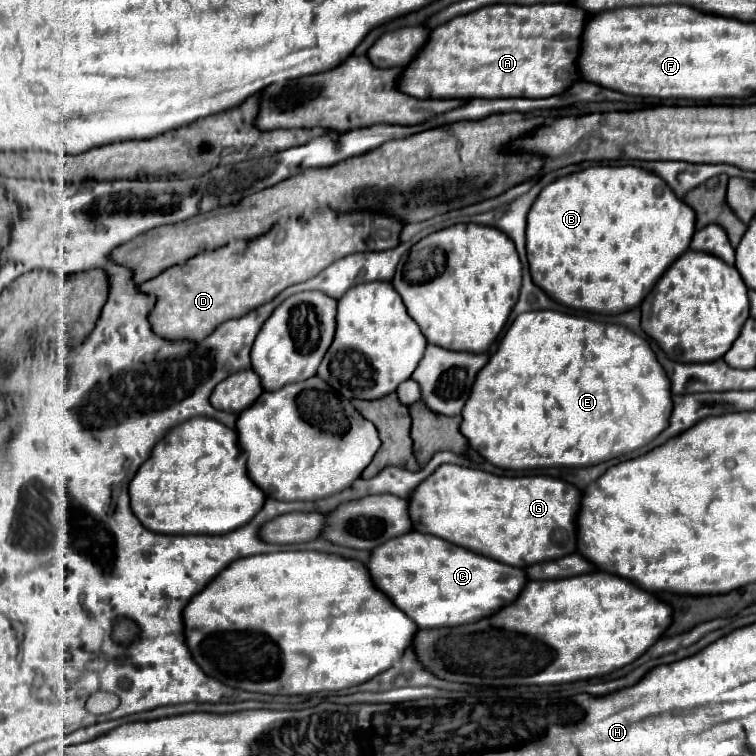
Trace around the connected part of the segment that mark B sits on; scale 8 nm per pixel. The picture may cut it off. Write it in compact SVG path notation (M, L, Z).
M590 166L575 172L575 174L563 176L541 190L541 194L537 196L537 200L531 206L531 212L527 216L527 260L529 260L533 282L539 288L543 288L547 292L547 296L551 296L553 300L559 300L561 304L571 308L605 312L605 314L619 314L619 312L627 312L631 308L637 308L643 302L643 298L651 292L655 282L661 278L661 274L689 248L693 232L695 232L693 208L689 208L683 200L679 200L671 192L667 182L661 180L659 176L635 166Z

